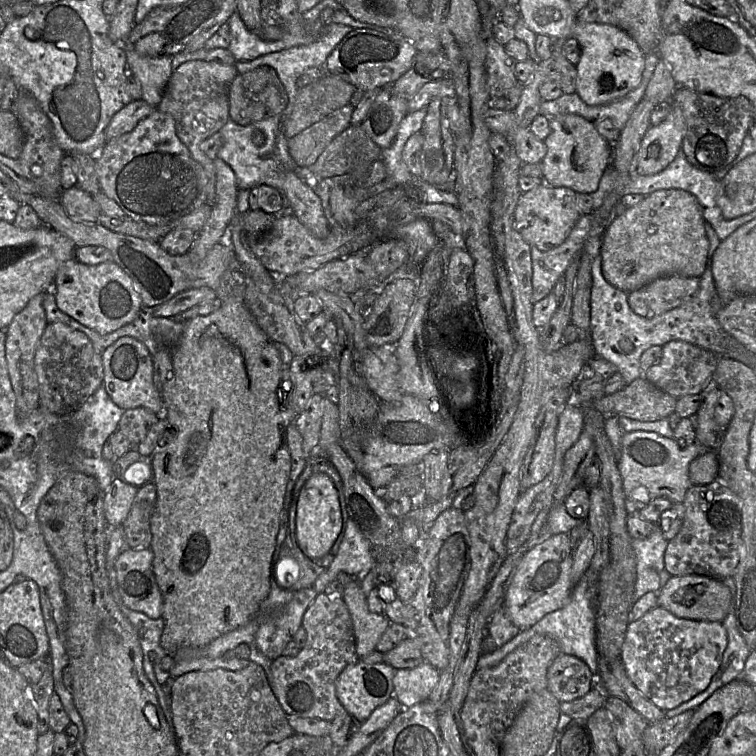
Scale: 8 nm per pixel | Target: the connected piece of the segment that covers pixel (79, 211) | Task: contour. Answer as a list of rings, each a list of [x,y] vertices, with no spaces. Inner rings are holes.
[[[78,187],[63,190],[60,204],[71,219],[84,223],[98,223],[99,209],[94,198]]]

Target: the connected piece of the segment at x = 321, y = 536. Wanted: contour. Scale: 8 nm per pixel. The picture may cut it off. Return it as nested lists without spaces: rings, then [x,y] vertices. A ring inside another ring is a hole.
[[[313,473],[301,488],[297,500],[297,544],[306,557],[311,560],[320,559],[330,552],[341,529],[340,501],[334,483],[326,473]]]

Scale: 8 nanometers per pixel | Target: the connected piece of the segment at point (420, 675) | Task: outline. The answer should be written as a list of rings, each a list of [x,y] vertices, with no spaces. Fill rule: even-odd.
[[[428,662],[413,669],[397,669],[393,678],[393,692],[404,708],[429,700],[439,682],[439,670]]]

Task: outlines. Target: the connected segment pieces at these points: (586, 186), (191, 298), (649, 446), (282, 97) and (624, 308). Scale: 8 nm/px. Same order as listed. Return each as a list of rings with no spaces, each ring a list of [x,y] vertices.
[[[576,114],[551,118],[551,131],[544,143],[547,152],[542,163],[543,181],[554,187],[566,187],[576,193],[594,193],[604,171],[611,163],[612,144],[596,130],[594,122]]]
[[[209,287],[192,288],[183,291],[167,302],[153,308],[157,317],[174,317],[194,306],[212,301],[217,297],[216,290]]]
[[[650,431],[625,432],[617,463],[628,505],[639,511],[657,497],[668,498],[672,503],[683,503],[687,490],[692,486],[689,465],[702,453],[703,448],[696,442],[682,448],[674,437],[667,438]]]
[[[260,66],[243,74],[238,73],[228,87],[228,98],[230,119],[247,125],[280,113],[286,107],[288,95],[276,70]]]
[[[706,222],[705,231],[709,240],[706,268],[700,278],[698,291],[684,304],[653,317],[642,317],[629,306],[628,293],[611,285],[602,272],[602,257],[597,255],[591,266],[591,342],[595,356],[613,363],[623,376],[625,384],[630,384],[644,376],[640,369],[640,357],[652,346],[664,346],[674,340],[685,341],[711,351],[719,357],[730,357],[735,353],[748,351],[719,324],[713,307],[713,299],[717,290],[712,274],[713,254],[722,242],[713,227]]]

